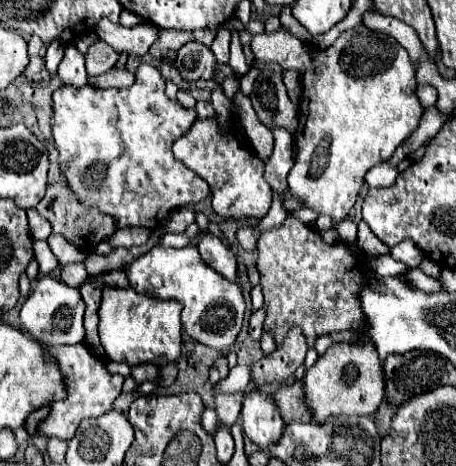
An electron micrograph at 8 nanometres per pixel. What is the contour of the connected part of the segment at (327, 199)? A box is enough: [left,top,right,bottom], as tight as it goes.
[251,26,423,222]

